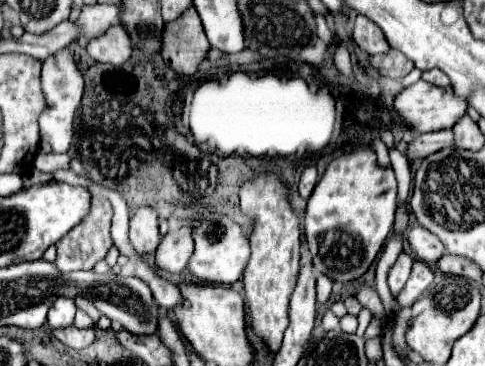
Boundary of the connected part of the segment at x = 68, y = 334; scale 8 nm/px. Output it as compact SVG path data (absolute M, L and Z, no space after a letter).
M74 325L68 329L60 329L60 331L52 331L56 335L58 341L62 341L64 345L72 347L72 349L84 349L88 345L94 343L96 339L96 331L94 329L76 329Z

